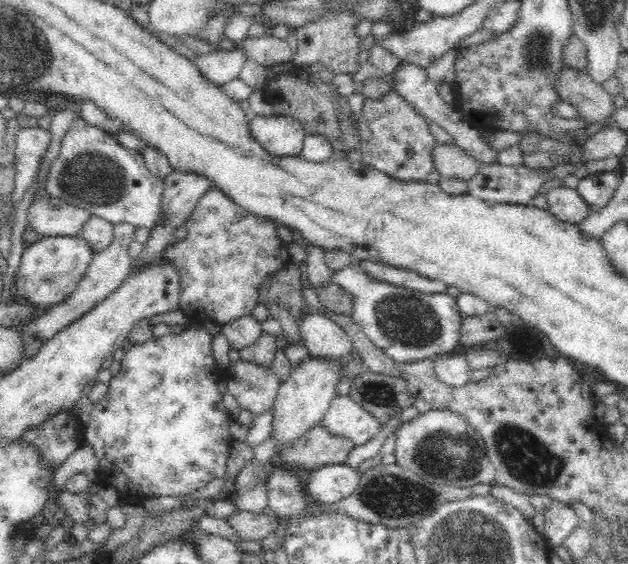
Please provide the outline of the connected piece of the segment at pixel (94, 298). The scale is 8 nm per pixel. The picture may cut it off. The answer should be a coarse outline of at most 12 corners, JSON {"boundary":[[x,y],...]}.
{"boundary":[[113,225],[112,242],[64,304],[21,325],[24,358],[126,280],[137,226]]}

